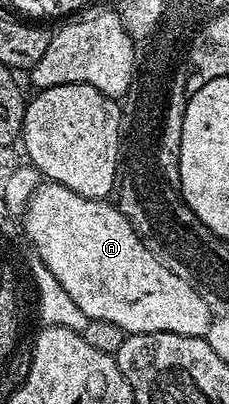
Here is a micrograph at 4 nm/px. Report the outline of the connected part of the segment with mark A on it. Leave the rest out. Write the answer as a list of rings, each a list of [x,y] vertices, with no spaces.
[[[47,182],[34,196],[34,204],[28,205],[28,235],[34,236],[34,244],[42,248],[42,256],[54,272],[58,272],[60,286],[68,290],[68,298],[84,310],[89,320],[112,322],[127,334],[136,332],[167,332],[185,336],[205,337],[210,328],[212,313],[210,304],[193,288],[190,280],[178,277],[162,265],[145,248],[117,203],[109,199],[93,200],[60,186]]]

